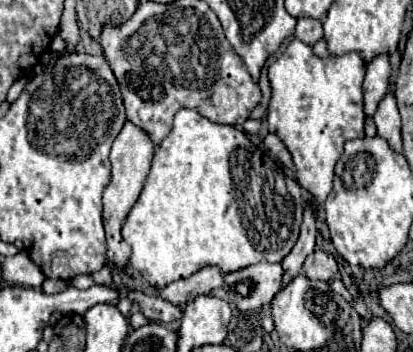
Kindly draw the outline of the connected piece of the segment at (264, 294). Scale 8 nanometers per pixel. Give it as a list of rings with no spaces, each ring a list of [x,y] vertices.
[[[256,263],[224,277],[224,289],[240,311],[258,311],[282,289],[282,263]]]

